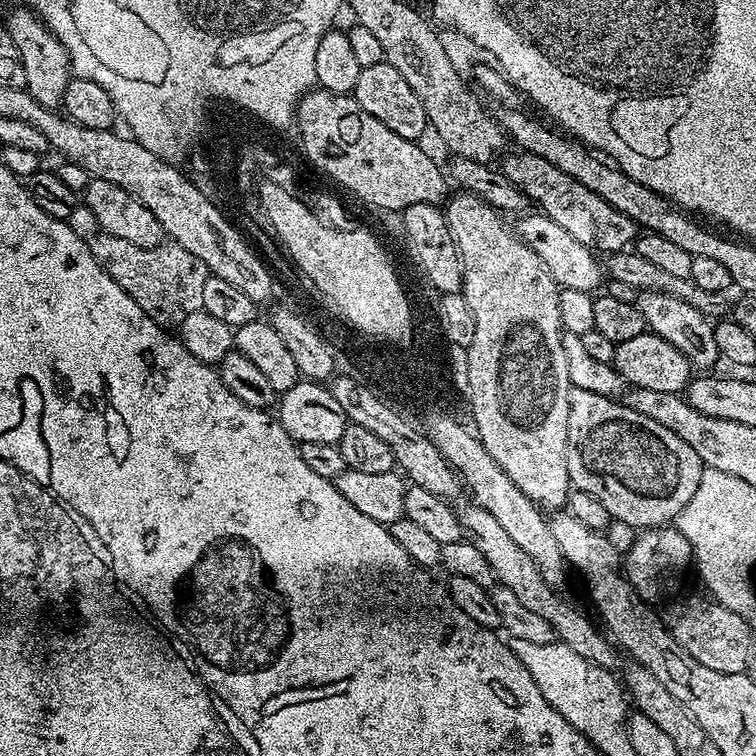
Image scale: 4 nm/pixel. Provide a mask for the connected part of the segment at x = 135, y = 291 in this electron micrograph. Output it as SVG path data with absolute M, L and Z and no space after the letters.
M77 206L74 214L67 220L70 230L86 242L90 254L102 267L146 310L148 317L161 326L178 326L186 318L186 314L194 314L202 309L202 286L206 286L210 275L206 262L194 258L190 250L171 242L159 244L157 248L139 248L134 242L126 242L126 238L114 238L102 226L98 226L98 218L90 214L87 206Z

